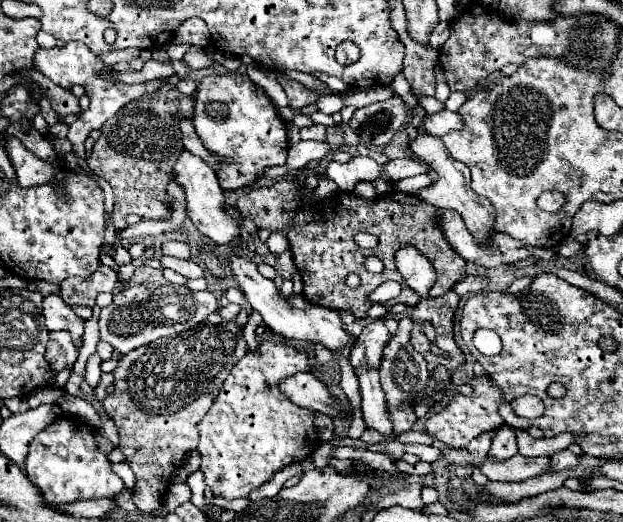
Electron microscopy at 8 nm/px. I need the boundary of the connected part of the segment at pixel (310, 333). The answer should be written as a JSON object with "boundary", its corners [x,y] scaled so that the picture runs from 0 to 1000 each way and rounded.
{"boundary":[[[371,489],[368,492],[368,511],[387,550],[387,557],[393,561],[400,584],[406,592],[413,592],[422,603],[422,619],[441,638],[441,642],[454,642],[457,649],[474,649],[474,653],[493,653],[493,657],[515,657],[522,669],[528,672],[554,672],[554,669],[567,669],[573,661],[573,646],[557,638],[551,630],[551,615],[547,603],[538,600],[535,592],[518,592],[518,588],[490,588],[490,592],[474,592],[467,588],[441,554],[441,542],[435,534],[425,534],[422,527],[416,527],[413,508],[406,500],[400,500],[396,492],[380,492]]]}

